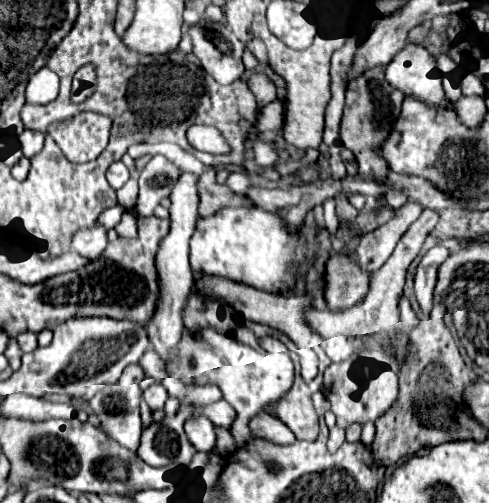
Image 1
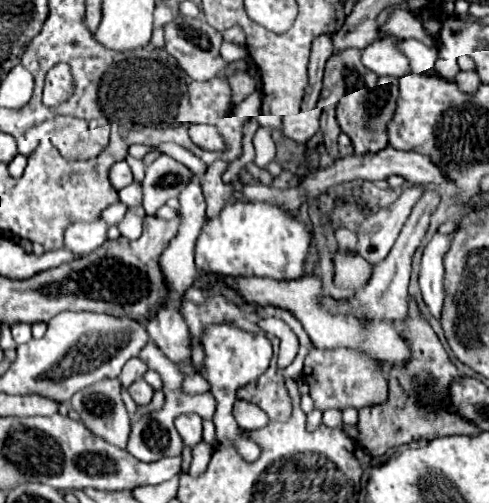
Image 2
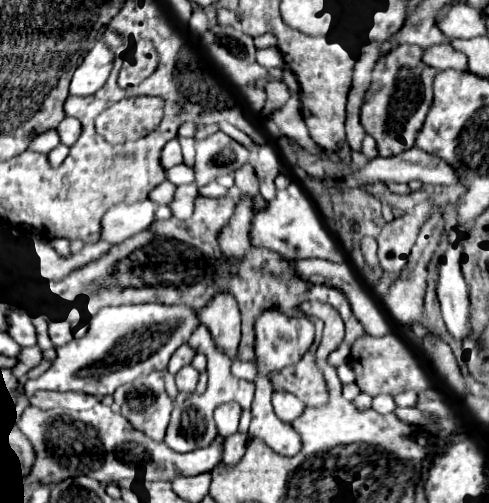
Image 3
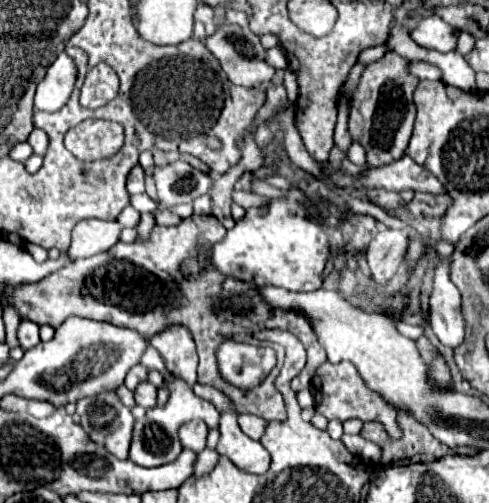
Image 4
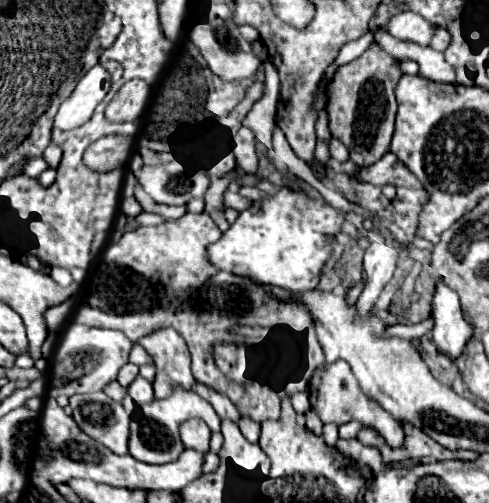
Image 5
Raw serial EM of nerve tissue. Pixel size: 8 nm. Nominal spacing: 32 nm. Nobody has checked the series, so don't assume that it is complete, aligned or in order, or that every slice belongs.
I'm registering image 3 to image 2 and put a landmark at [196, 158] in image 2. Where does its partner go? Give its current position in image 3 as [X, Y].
[250, 138]

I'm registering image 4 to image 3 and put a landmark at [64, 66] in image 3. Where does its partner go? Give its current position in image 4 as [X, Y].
[28, 77]

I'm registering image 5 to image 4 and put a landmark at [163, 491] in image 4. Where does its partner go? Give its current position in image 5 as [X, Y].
[167, 489]

